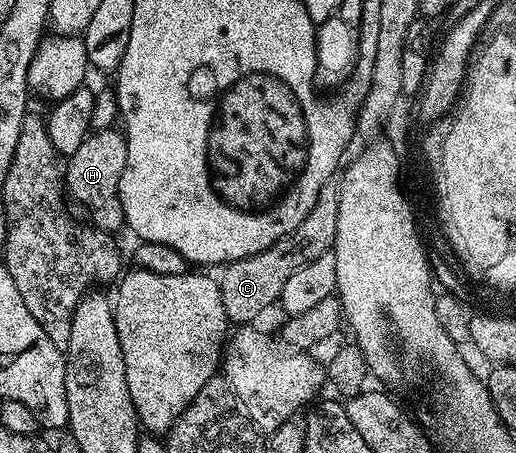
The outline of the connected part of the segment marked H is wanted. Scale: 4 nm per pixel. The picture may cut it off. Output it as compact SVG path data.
M122 129L96 130L87 135L79 148L65 162L65 190L70 201L83 206L90 225L99 230L123 230L123 205L119 199L121 172L127 163L127 135Z

